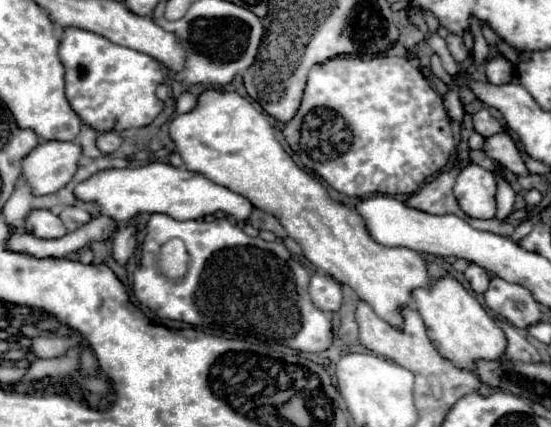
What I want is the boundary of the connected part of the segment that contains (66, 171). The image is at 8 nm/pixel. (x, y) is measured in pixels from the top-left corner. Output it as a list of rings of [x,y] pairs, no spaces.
[[[47,141],[37,145],[23,161],[21,171],[33,195],[49,195],[65,187],[81,157],[77,143]]]

